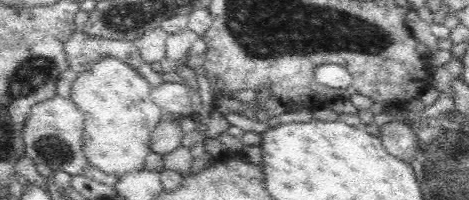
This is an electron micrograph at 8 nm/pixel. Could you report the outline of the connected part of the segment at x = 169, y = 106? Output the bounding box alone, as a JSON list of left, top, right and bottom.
[151,81,190,115]

